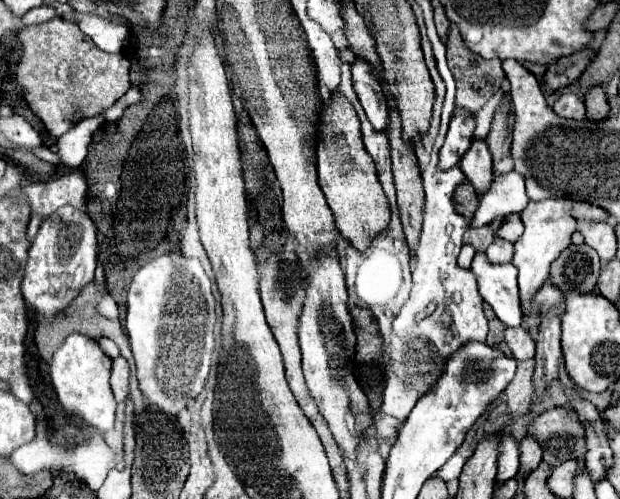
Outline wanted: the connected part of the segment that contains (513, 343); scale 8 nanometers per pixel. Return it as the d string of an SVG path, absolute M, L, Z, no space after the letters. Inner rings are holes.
M507 327L505 329L505 341L509 345L509 349L513 351L513 357L517 361L525 361L531 359L535 355L535 343L529 335L529 331L525 327Z

